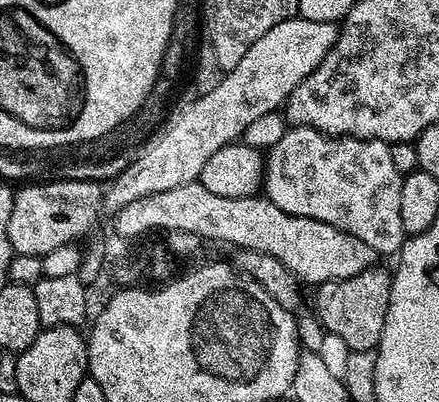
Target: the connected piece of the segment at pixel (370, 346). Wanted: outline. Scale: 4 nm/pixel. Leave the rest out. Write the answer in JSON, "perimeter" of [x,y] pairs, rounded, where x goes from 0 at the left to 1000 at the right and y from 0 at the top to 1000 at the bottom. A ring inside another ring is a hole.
{"perimeter":[[[854,659],[811,679],[811,689],[772,694],[768,704],[727,704],[715,734],[715,764],[733,801],[733,823],[777,838],[800,873],[854,871],[875,828],[875,799],[884,789],[888,746],[886,672]]]}

